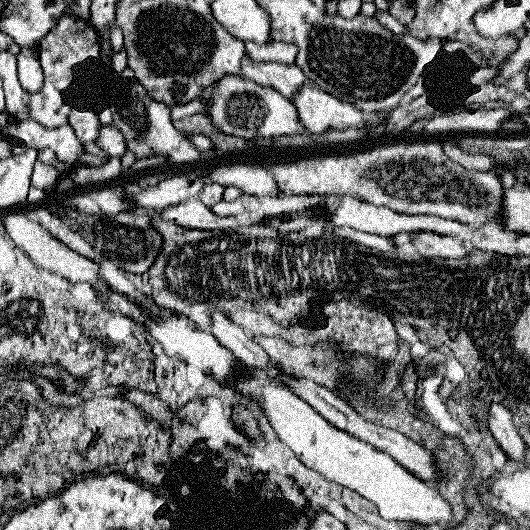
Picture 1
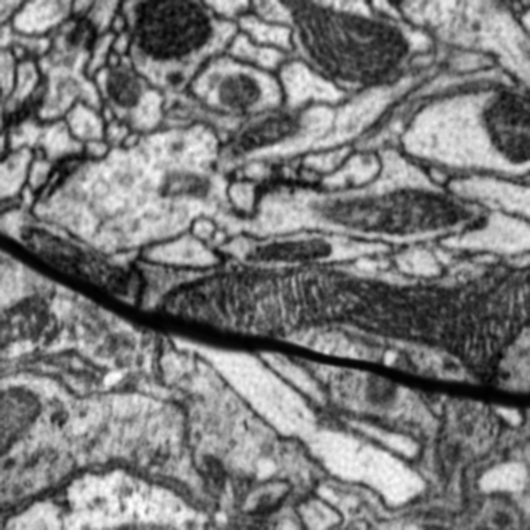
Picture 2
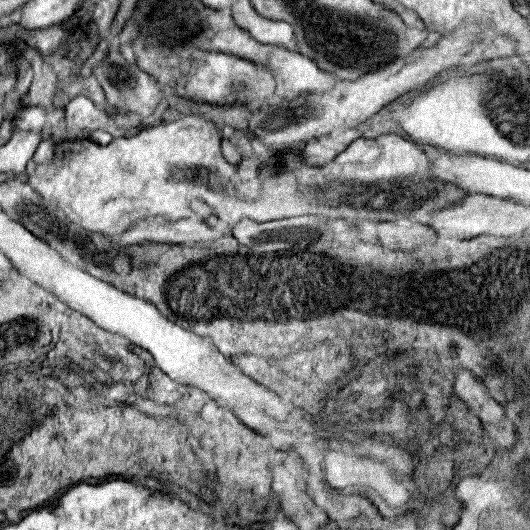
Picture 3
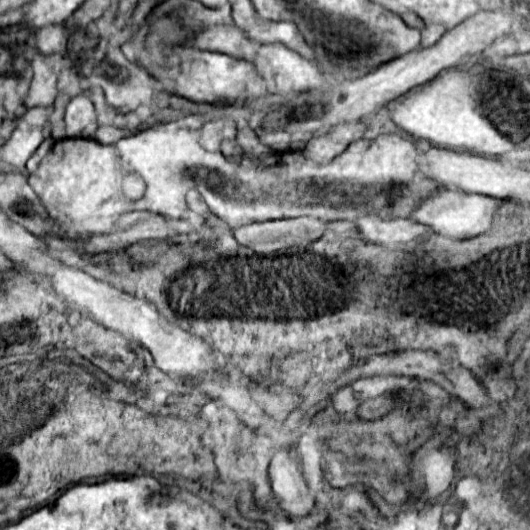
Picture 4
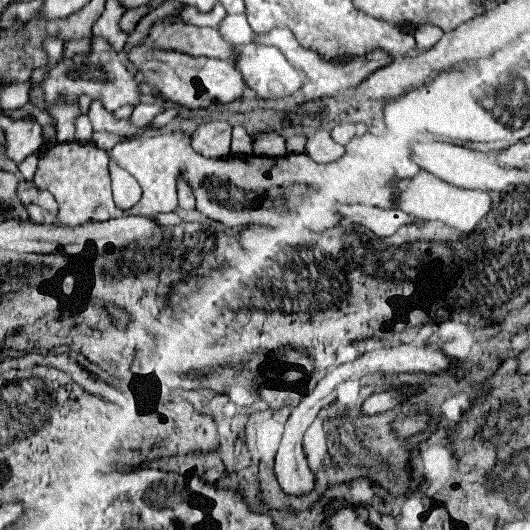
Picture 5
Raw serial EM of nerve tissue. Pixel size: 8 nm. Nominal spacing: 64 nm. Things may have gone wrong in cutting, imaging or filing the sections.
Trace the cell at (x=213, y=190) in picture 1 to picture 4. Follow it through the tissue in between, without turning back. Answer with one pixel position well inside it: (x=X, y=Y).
(x=196, y=203)

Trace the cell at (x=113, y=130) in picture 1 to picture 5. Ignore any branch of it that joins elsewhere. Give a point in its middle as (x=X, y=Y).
(x=144, y=114)

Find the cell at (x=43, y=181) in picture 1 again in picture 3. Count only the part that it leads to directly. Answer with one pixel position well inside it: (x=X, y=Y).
(x=46, y=150)

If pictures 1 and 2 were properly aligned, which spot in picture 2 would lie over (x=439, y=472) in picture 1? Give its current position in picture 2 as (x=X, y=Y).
(x=444, y=463)

